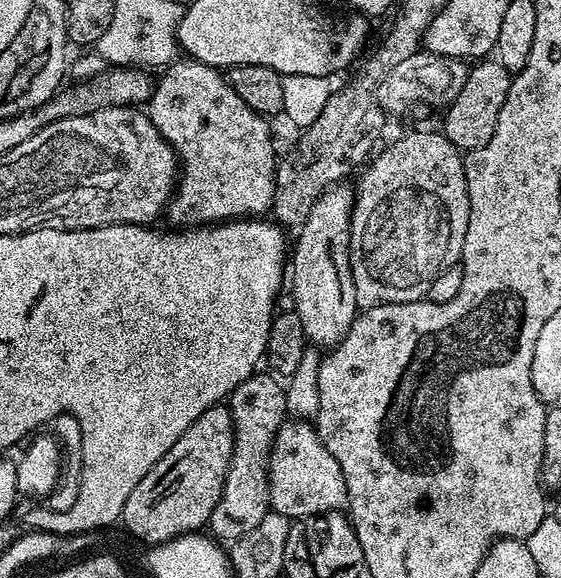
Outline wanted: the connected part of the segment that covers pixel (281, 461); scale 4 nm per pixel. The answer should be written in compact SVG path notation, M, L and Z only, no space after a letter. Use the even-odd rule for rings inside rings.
M290 418L280 425L269 461L270 507L282 516L301 518L337 512L347 507L344 474L340 462L328 454L313 423Z

